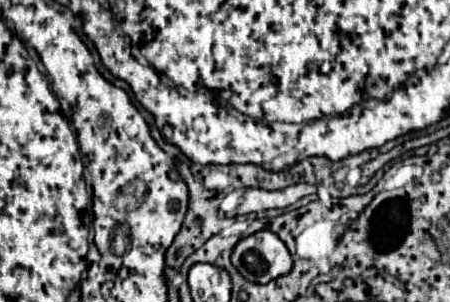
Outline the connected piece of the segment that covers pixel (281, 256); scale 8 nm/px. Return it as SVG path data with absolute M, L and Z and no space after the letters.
M259 231L241 239L231 255L231 263L251 283L269 283L293 269L287 245L273 231Z

